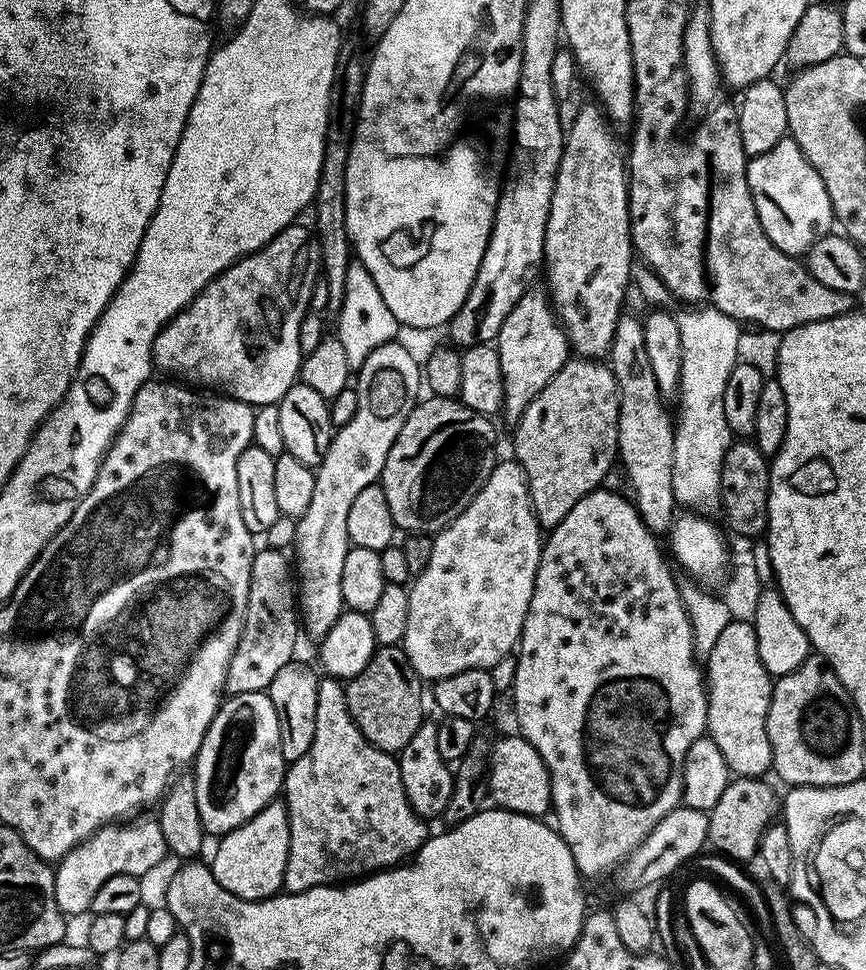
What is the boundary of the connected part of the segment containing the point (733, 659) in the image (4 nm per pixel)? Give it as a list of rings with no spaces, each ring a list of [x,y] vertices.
[[[733,620],[718,637],[706,661],[706,687],[708,689],[708,727],[706,735],[722,750],[726,766],[733,777],[764,778],[769,775],[772,766],[770,738],[766,730],[766,718],[770,710],[773,677],[768,675],[766,666],[758,654],[756,629],[746,621]]]

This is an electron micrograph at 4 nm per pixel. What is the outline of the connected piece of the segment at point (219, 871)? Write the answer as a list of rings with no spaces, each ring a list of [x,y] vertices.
[[[277,798],[267,804],[252,820],[247,820],[233,832],[219,837],[220,845],[210,859],[210,867],[218,886],[243,900],[266,900],[284,888],[286,862],[290,850],[288,806]]]

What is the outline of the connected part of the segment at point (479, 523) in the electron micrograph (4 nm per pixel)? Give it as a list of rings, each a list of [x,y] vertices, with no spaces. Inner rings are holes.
[[[501,459],[478,494],[440,532],[435,533],[433,550],[426,568],[414,576],[408,588],[408,613],[402,647],[410,666],[424,682],[450,678],[462,670],[491,670],[502,658],[513,655],[534,594],[534,578],[540,561],[542,529],[532,512],[528,483],[515,459]]]

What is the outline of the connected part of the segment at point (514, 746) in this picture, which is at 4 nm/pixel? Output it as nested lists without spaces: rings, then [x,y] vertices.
[[[519,734],[504,736],[493,743],[487,761],[487,795],[491,803],[506,812],[521,812],[523,816],[544,818],[552,806],[552,783],[548,768],[542,762],[538,750]]]

